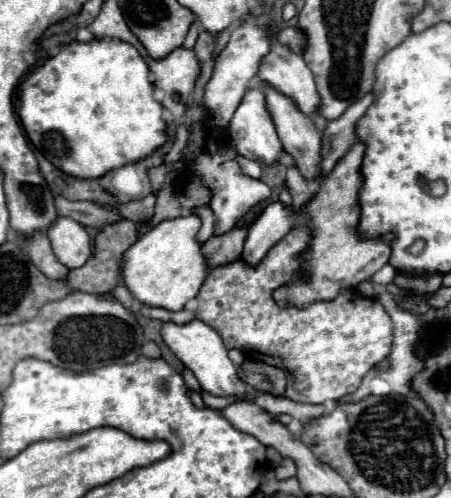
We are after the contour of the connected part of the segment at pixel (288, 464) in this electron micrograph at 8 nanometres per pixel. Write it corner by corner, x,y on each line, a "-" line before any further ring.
282,459
282,463
276,467
276,479
284,481
284,479
290,479
296,475
296,467
294,467
294,461
292,459

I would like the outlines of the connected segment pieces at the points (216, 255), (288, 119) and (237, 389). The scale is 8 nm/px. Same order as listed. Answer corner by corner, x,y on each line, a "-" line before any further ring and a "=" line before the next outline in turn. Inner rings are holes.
232,229
220,237
210,237
202,245
202,253
206,257
208,269
234,263
234,259
242,255
244,239
246,239
246,229
=
262,83
262,85
264,85
264,95
266,95
266,107
272,115
272,121
276,125
284,151
294,157
296,167
308,181
316,179
320,175
318,163
320,163
322,131
318,127
314,127
314,123
310,123
310,119
306,119
306,115
302,115
302,111
298,111
298,107
294,107
294,103
290,103
290,99
286,99
286,95
278,95
278,91
274,91
274,87
270,87
268,83
=
194,319
186,325
176,325
176,323
164,323
162,327
162,339
168,345
168,349
194,373
198,379
202,391
218,395
218,397
234,397
236,401
244,399
254,399
256,391
250,389
242,379
238,377
236,365
228,359
228,349
222,343
222,337
206,323
200,319

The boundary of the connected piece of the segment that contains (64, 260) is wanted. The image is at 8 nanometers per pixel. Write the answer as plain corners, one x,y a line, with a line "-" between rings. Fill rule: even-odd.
58,217
46,235
52,243
54,255
68,269
82,267
92,255
92,245
86,229
70,217

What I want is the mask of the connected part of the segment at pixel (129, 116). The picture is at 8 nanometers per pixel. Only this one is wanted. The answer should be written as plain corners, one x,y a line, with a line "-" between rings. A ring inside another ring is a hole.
92,39
92,41
72,41
68,45
62,47
62,51
50,59
46,59
40,67
36,67
26,79
24,83
20,85
20,109
18,109
18,117
28,133
28,139
32,141
32,145
50,161
54,163
58,169
62,169
64,173
68,175
74,175
74,177
80,177
80,179
96,179
96,177
102,177
106,175
108,171
116,169
116,167
124,167
128,163
134,163
142,157
148,157
156,147
160,147
164,141
166,141
166,123
162,121
162,111
164,107
154,101
152,97
152,83
148,79
148,65
146,61
140,57
140,53
126,41
120,41
120,39

